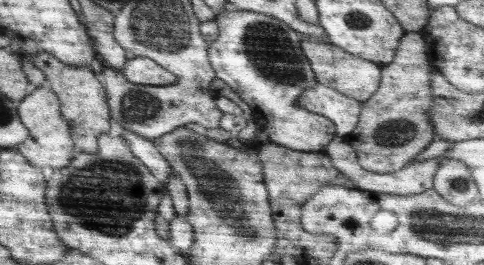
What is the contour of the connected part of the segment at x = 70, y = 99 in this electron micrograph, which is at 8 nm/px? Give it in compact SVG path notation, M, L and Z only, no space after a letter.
M40 51L31 59L46 74L48 86L61 101L61 114L69 122L69 125L75 128L72 133L78 150L84 153L96 153L99 149L98 138L110 130L105 88L100 86L96 73L88 65L67 65L46 51Z

